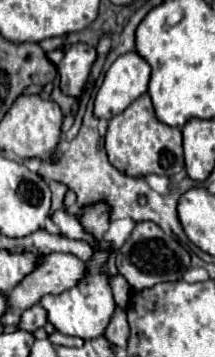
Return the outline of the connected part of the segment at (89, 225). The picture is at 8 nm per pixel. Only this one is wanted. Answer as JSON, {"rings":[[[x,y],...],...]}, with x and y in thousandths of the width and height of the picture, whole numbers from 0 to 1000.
{"rings":[[[484,566],[447,571],[447,577],[419,577],[419,583],[391,583],[381,588],[381,605],[372,605],[372,622],[391,633],[391,644],[409,655],[437,655],[437,667],[465,678],[474,695],[521,695],[521,683],[493,683],[474,672],[474,655],[493,650],[502,639],[502,577]]]}

